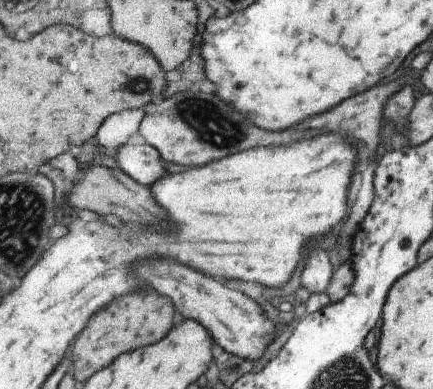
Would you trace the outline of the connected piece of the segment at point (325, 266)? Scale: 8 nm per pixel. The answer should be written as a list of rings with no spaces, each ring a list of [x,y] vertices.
[[[313,251],[307,259],[307,265],[301,275],[301,285],[309,293],[326,293],[329,281],[333,277],[333,265],[327,253]]]

